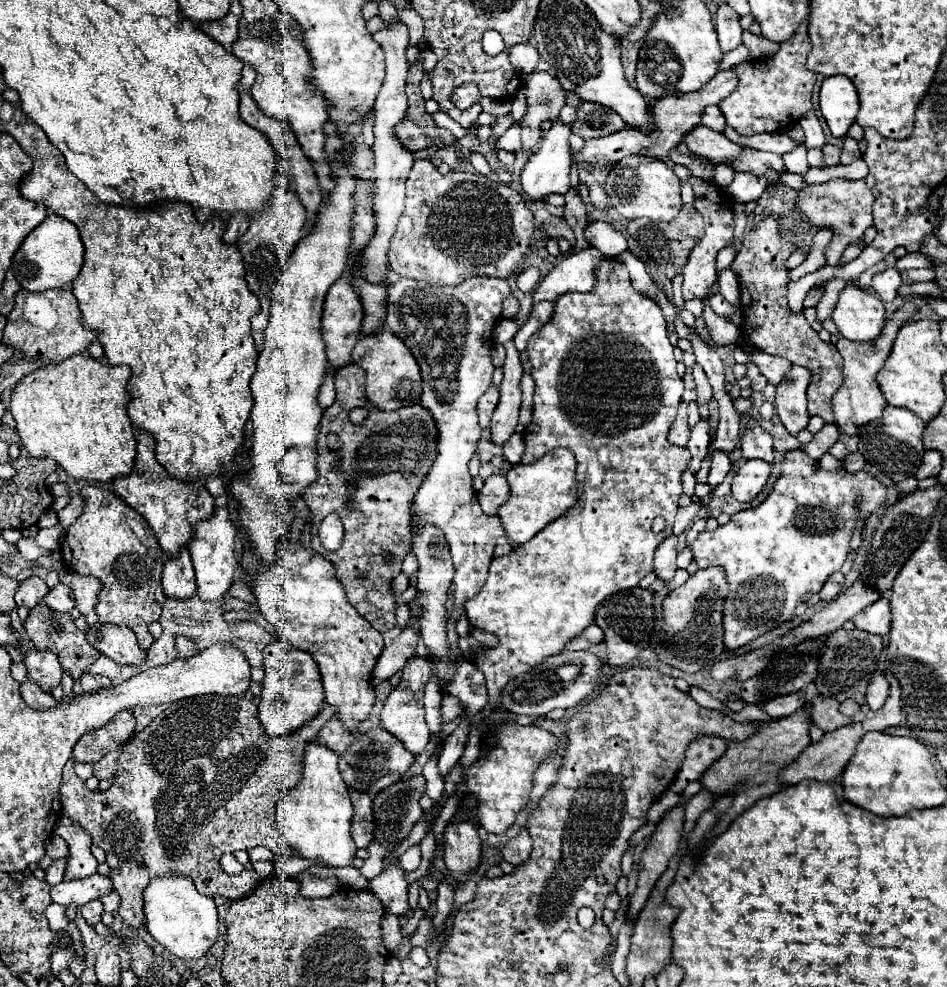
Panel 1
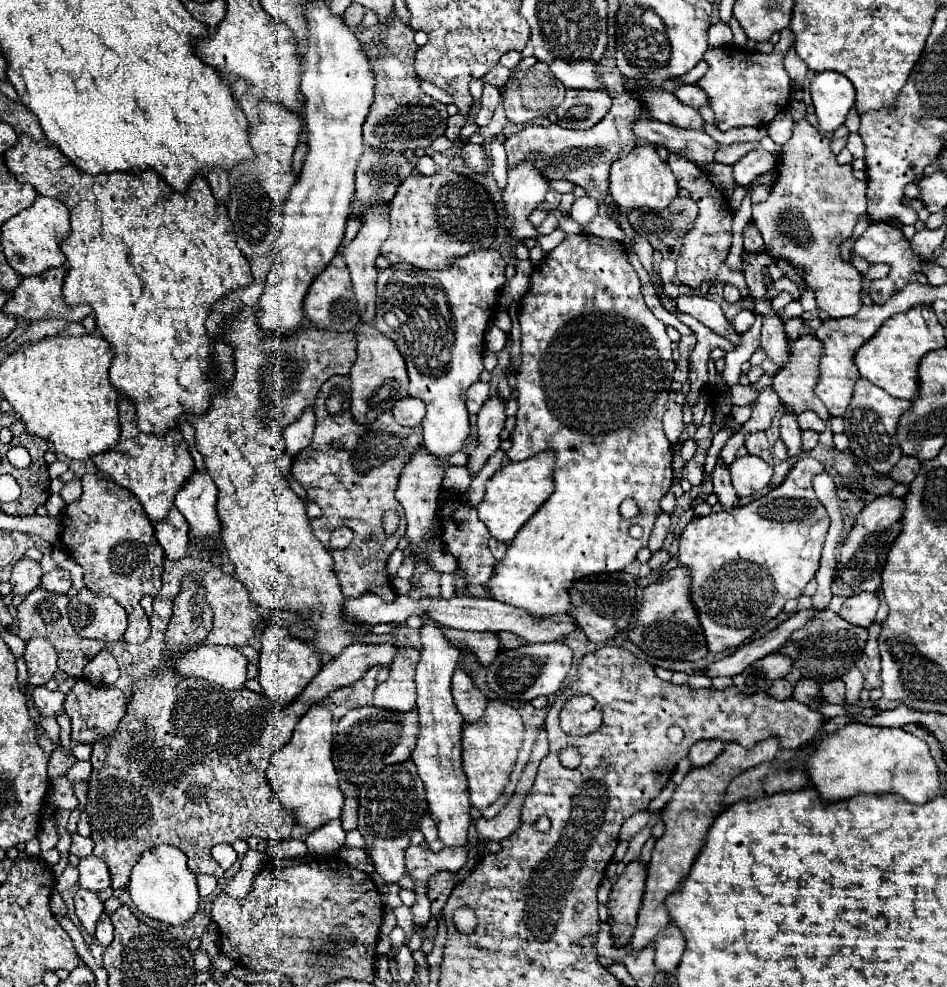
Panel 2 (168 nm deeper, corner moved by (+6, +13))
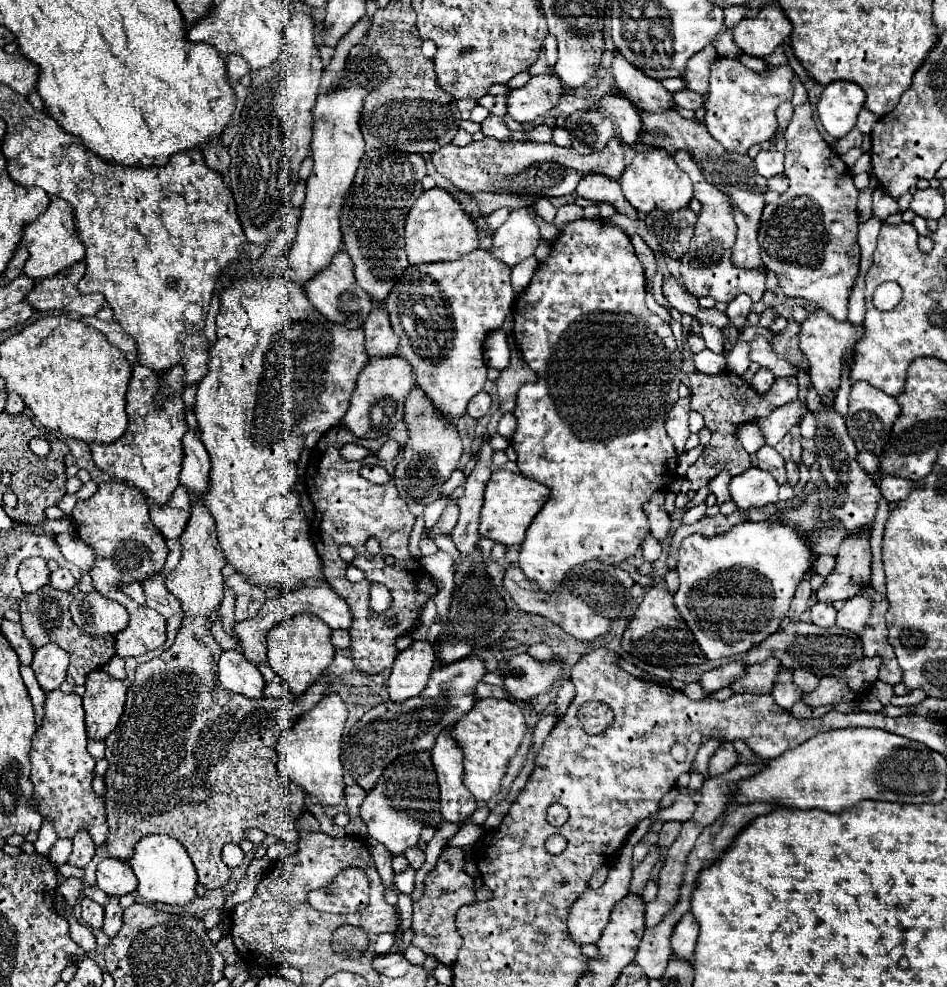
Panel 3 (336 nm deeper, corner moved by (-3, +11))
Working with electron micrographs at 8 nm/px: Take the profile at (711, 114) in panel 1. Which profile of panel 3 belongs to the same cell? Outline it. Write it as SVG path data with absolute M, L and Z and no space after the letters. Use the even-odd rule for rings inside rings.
M684 89L684 91L678 91L678 93L674 93L674 103L676 103L678 107L690 109L690 111L696 111L696 109L700 109L700 107L704 105L702 97L700 97L698 93L690 91L690 89Z

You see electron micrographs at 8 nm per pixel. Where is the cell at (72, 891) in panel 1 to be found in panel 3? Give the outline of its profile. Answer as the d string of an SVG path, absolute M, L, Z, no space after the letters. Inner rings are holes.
M104 859L98 865L96 873L96 887L108 895L122 897L136 891L136 879L130 865L118 859Z

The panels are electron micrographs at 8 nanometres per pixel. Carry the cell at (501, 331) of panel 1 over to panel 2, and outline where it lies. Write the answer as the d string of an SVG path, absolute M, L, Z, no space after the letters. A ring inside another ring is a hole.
M491 325L487 329L487 337L485 337L485 347L493 353L499 353L503 347L505 347L505 341L507 341L507 335L497 327L497 325Z

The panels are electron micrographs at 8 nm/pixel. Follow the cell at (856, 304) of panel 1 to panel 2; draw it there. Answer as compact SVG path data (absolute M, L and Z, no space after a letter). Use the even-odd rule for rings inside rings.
M807 119L795 121L793 125L793 135L791 139L783 145L783 151L779 155L779 165L777 165L777 181L771 189L771 195L763 203L753 205L753 223L761 237L765 239L765 253L789 261L801 271L801 285L807 289L815 291L815 301L817 307L827 311L829 317L841 319L841 317L853 317L861 309L863 301L863 279L859 271L841 259L839 247L851 239L853 227L857 223L857 217L867 211L867 199L865 199L865 189L867 183L859 181L853 177L853 167L851 165L839 165L835 153L831 151L831 139L821 135Z

